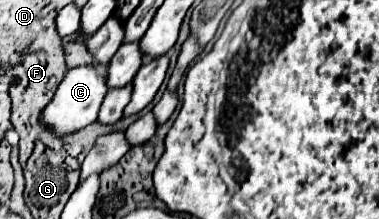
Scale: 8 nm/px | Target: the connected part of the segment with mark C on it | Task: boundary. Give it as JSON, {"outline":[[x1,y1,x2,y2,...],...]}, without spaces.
{"outline":[[84,65,84,67,70,69,64,75,64,79,60,81,52,101,42,109,40,123,56,137,72,135,72,133,76,133,96,121,98,107,100,107,106,93,108,93,108,87,106,87,106,71,104,69,98,71,96,65]]}

